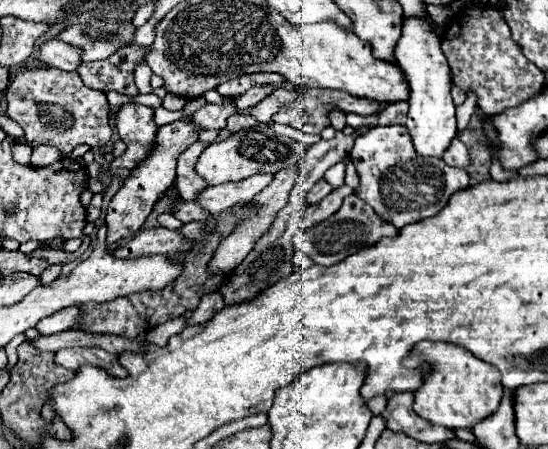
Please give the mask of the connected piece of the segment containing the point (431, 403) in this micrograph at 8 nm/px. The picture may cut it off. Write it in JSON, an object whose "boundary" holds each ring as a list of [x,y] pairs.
{"boundary":[[[424,341],[414,349],[414,355],[407,358],[406,367],[419,368],[422,363],[430,363],[432,367],[422,389],[414,393],[414,411],[422,419],[448,429],[474,427],[498,409],[504,393],[500,375],[490,363],[478,359],[468,349],[444,341]]]}

